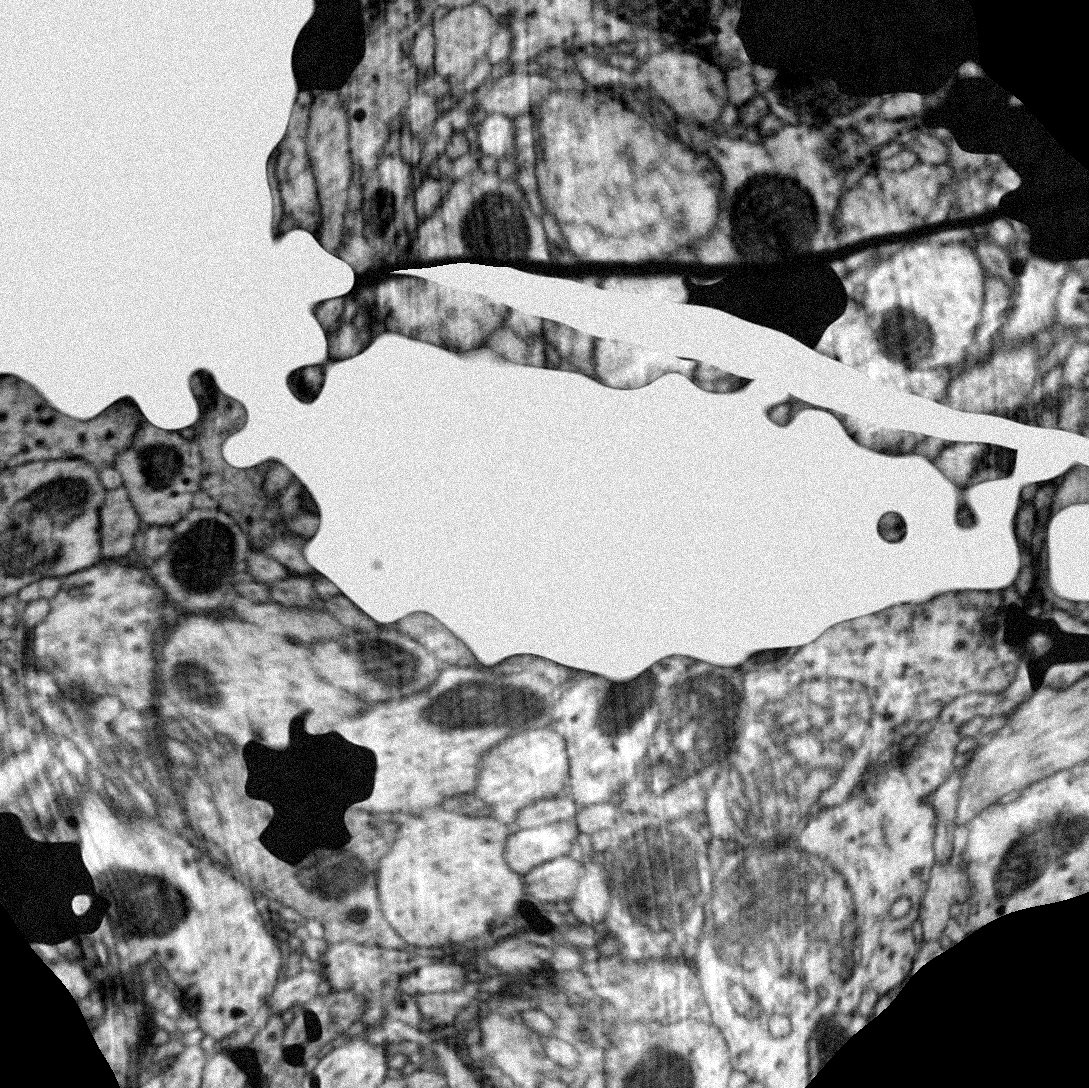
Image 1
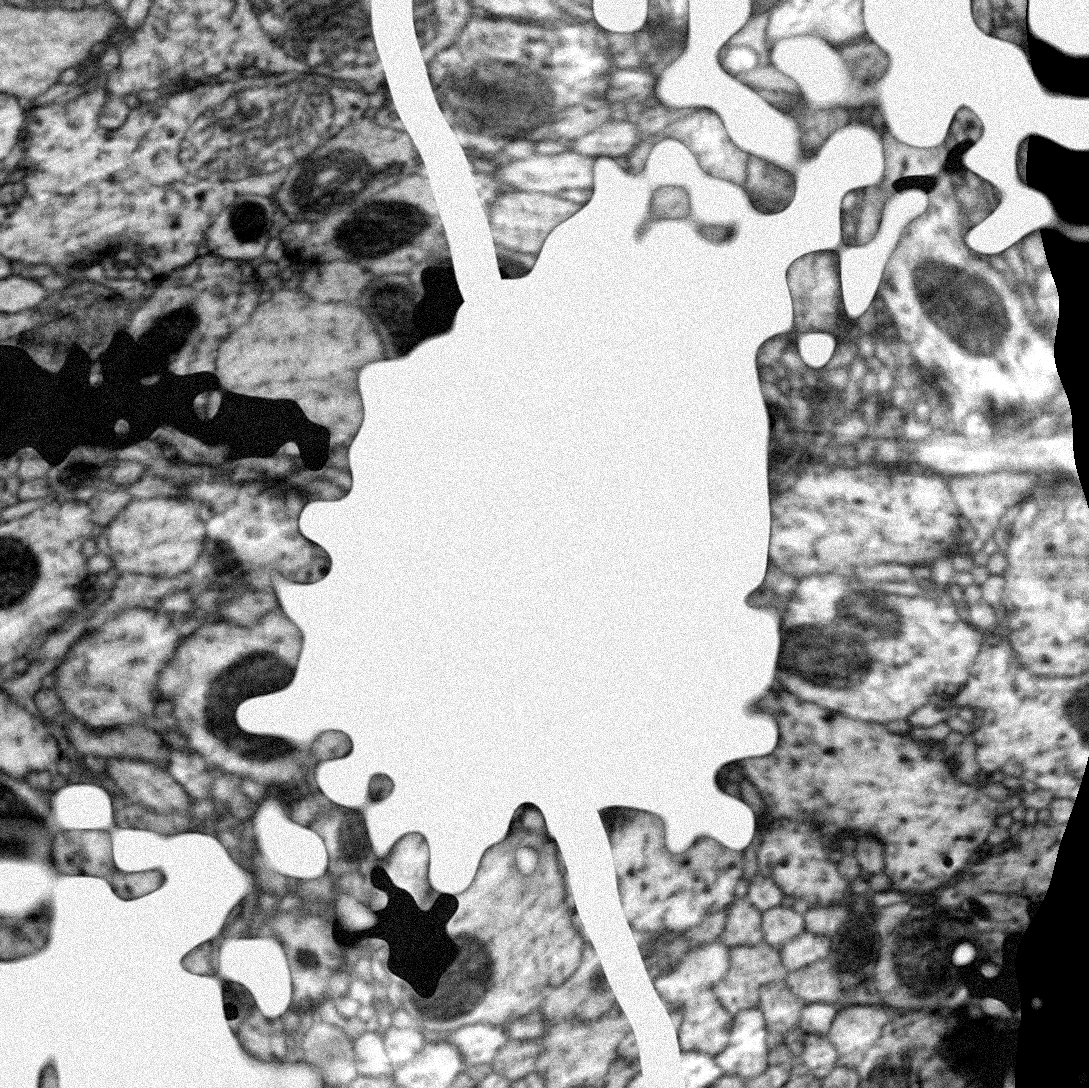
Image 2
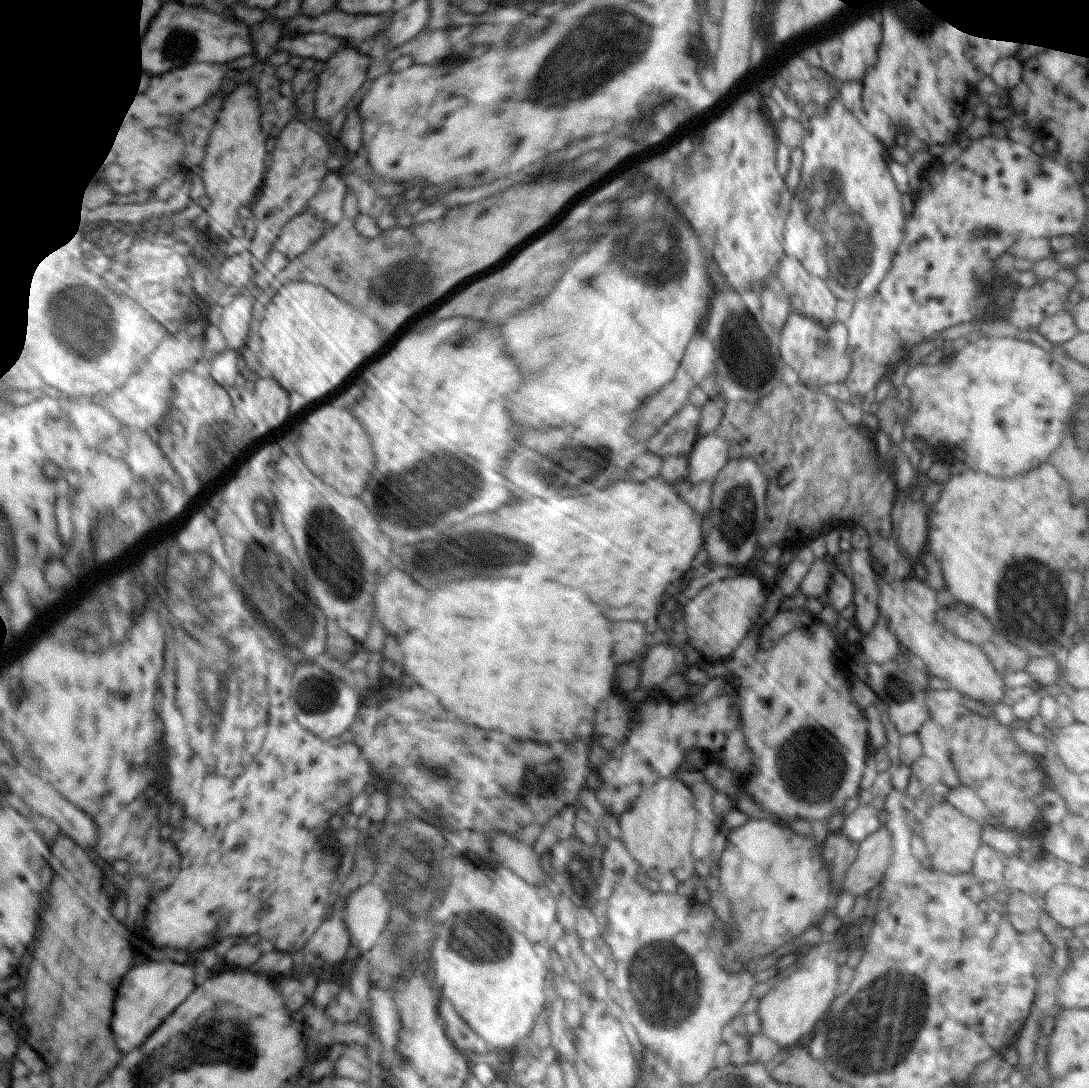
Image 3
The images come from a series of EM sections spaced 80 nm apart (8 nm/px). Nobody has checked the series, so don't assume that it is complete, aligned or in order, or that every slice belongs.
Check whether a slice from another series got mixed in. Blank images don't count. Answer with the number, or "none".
none

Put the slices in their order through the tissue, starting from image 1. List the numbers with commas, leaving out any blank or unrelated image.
1, 3, 2

